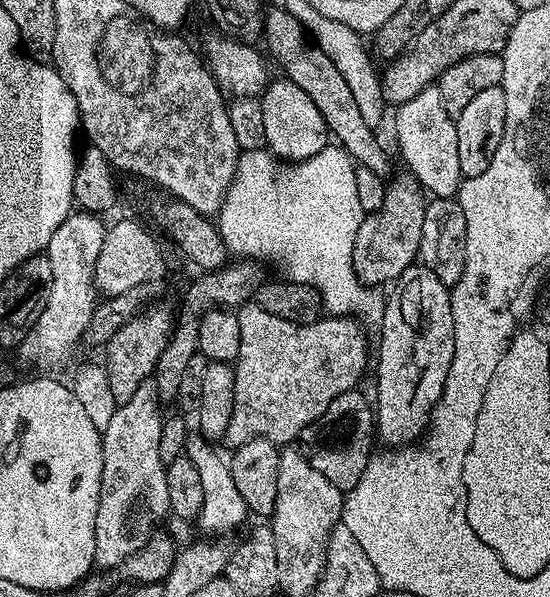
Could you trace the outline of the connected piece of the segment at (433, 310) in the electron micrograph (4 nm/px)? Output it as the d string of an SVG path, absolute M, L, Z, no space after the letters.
M417 263L406 267L406 271L402 271L402 275L398 275L398 279L391 282L390 288L386 293L384 303L384 314L378 326L380 332L380 350L374 353L374 369L376 365L376 397L374 396L374 416L376 419L375 432L385 441L385 446L394 447L412 438L419 430L420 432L427 426L432 414L432 408L440 401L442 391L446 387L446 375L450 375L450 363L454 359L454 315L452 314L452 294L449 286L442 283L442 279L438 279L438 275L434 275L434 271L430 271L430 267L423 263Z

